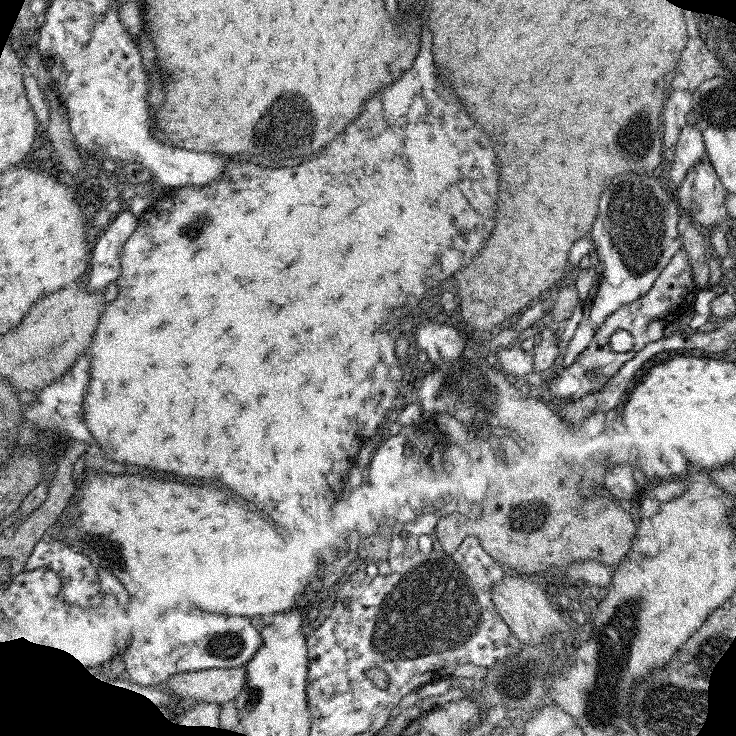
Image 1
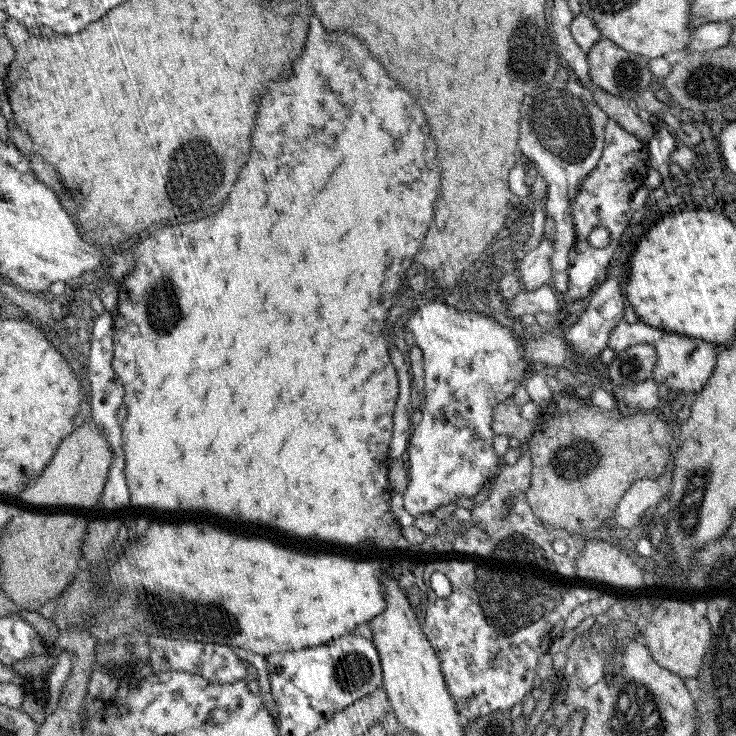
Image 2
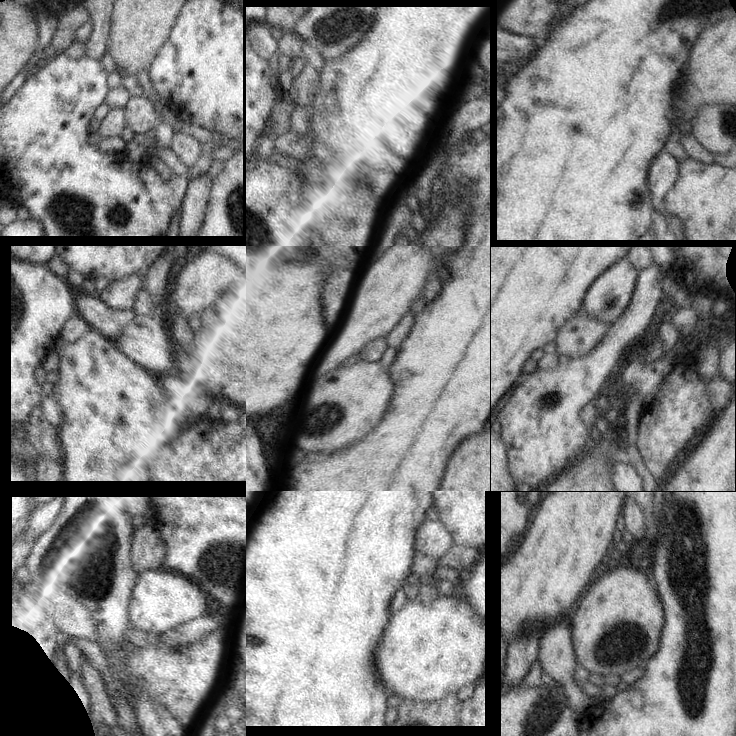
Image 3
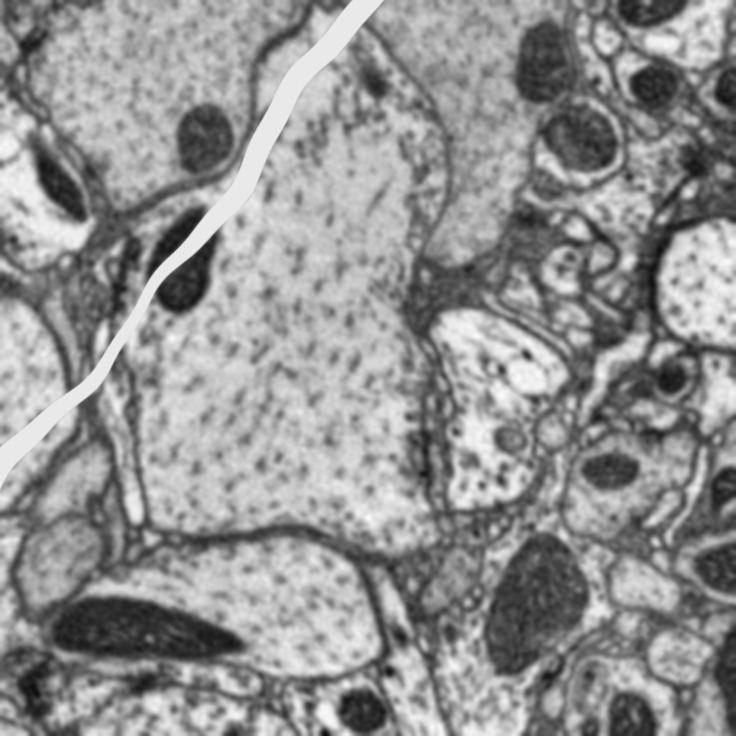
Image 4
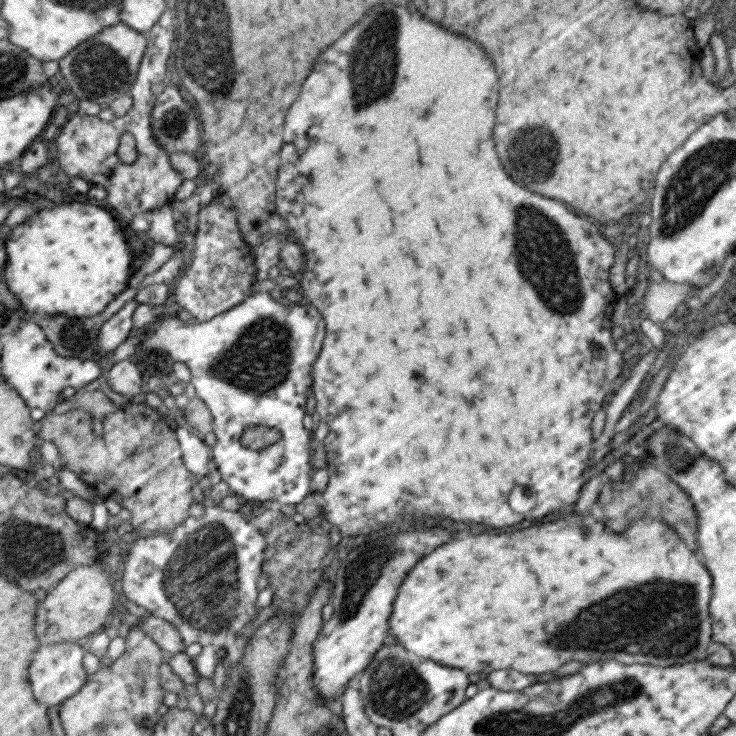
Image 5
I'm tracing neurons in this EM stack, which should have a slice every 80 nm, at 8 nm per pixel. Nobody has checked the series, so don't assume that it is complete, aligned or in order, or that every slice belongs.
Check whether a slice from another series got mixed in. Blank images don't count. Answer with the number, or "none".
3

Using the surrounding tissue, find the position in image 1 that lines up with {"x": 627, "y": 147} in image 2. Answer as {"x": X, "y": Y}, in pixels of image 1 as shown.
{"x": 684, "y": 283}

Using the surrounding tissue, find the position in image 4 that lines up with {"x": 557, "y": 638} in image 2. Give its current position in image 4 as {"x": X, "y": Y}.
{"x": 558, "y": 670}

